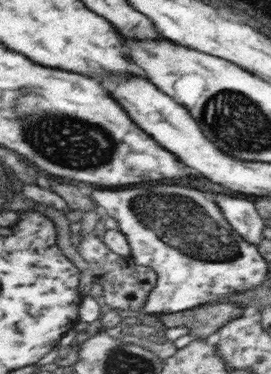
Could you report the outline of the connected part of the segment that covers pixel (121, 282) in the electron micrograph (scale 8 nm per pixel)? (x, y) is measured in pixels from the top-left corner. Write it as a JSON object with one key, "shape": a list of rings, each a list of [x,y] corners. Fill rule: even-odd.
{"shape":[[[93,233],[83,237],[83,241],[79,243],[79,255],[83,257],[83,261],[89,263],[89,267],[93,269],[95,279],[101,281],[101,291],[103,291],[101,295],[103,295],[105,303],[111,309],[117,309],[117,311],[123,311],[123,309],[139,311],[145,305],[149,291],[157,283],[157,273],[153,269],[137,265],[133,259],[123,259],[123,257],[115,255],[105,243],[95,239]]]}

